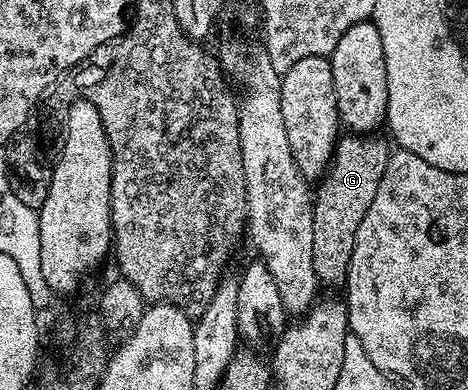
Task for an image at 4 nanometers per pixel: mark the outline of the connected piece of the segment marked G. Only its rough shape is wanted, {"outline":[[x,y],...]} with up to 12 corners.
{"outline":[[347,133],[313,191],[313,273],[347,281],[392,148]]}

